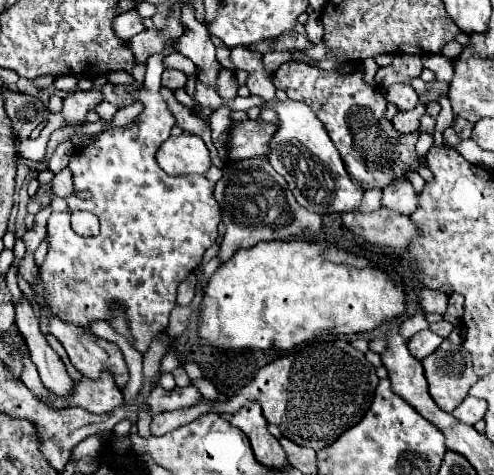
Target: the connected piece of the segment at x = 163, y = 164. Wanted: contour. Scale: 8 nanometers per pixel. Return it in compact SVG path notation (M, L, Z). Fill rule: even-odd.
M197 135L169 137L157 151L159 167L169 175L207 173L211 167L209 149Z

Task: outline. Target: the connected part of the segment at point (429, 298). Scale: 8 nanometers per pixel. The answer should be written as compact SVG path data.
M421 289L419 291L419 303L427 313L443 315L447 311L449 296L438 290Z

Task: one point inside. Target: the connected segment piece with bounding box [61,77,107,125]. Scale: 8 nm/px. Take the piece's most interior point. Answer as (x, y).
(76, 105)

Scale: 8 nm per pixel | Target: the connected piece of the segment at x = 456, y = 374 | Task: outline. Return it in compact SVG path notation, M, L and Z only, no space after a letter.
M447 339L421 363L431 397L443 411L449 413L467 397L471 385L477 381L471 355L461 345L453 345Z

